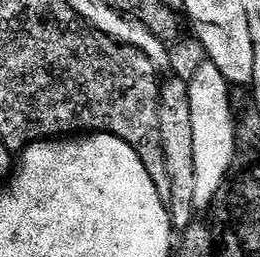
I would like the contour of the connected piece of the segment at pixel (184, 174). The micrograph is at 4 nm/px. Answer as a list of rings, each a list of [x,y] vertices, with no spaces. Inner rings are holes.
[[[174,75],[159,86],[157,123],[161,123],[161,147],[165,151],[165,171],[169,171],[169,199],[167,212],[171,214],[171,227],[175,231],[192,228],[191,220],[197,216],[195,200],[195,166],[193,164],[193,107],[189,107],[187,82]]]

